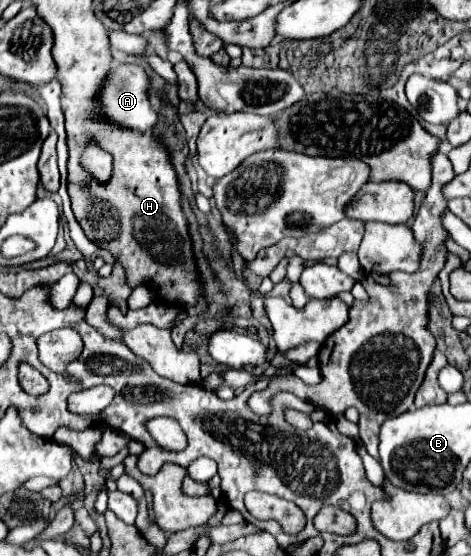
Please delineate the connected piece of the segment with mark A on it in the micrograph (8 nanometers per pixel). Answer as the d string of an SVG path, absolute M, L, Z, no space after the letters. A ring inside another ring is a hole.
M114 64L114 70L102 92L102 102L104 102L104 110L110 114L112 122L128 126L130 130L150 132L154 128L154 124L158 122L158 116L150 108L150 102L148 102L148 76L136 64Z

